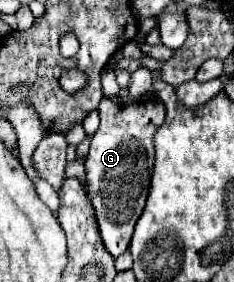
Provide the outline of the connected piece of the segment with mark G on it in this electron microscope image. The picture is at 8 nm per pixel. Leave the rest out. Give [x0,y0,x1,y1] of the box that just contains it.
[86,98,166,258]

